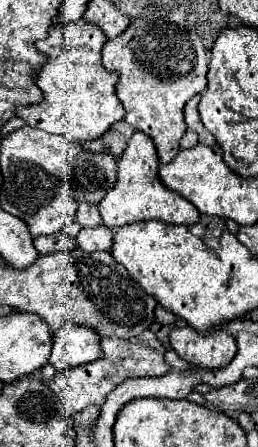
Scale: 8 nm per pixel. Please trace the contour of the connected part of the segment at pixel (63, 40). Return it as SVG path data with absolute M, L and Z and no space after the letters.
M84 19L64 27L52 27L48 37L36 43L36 47L42 47L40 51L46 53L46 63L36 79L44 99L34 107L18 107L16 115L30 127L44 129L46 133L60 133L78 143L98 139L114 123L122 121L124 107L114 91L118 75L102 67L100 51L104 43L104 33L98 27L88 25Z

